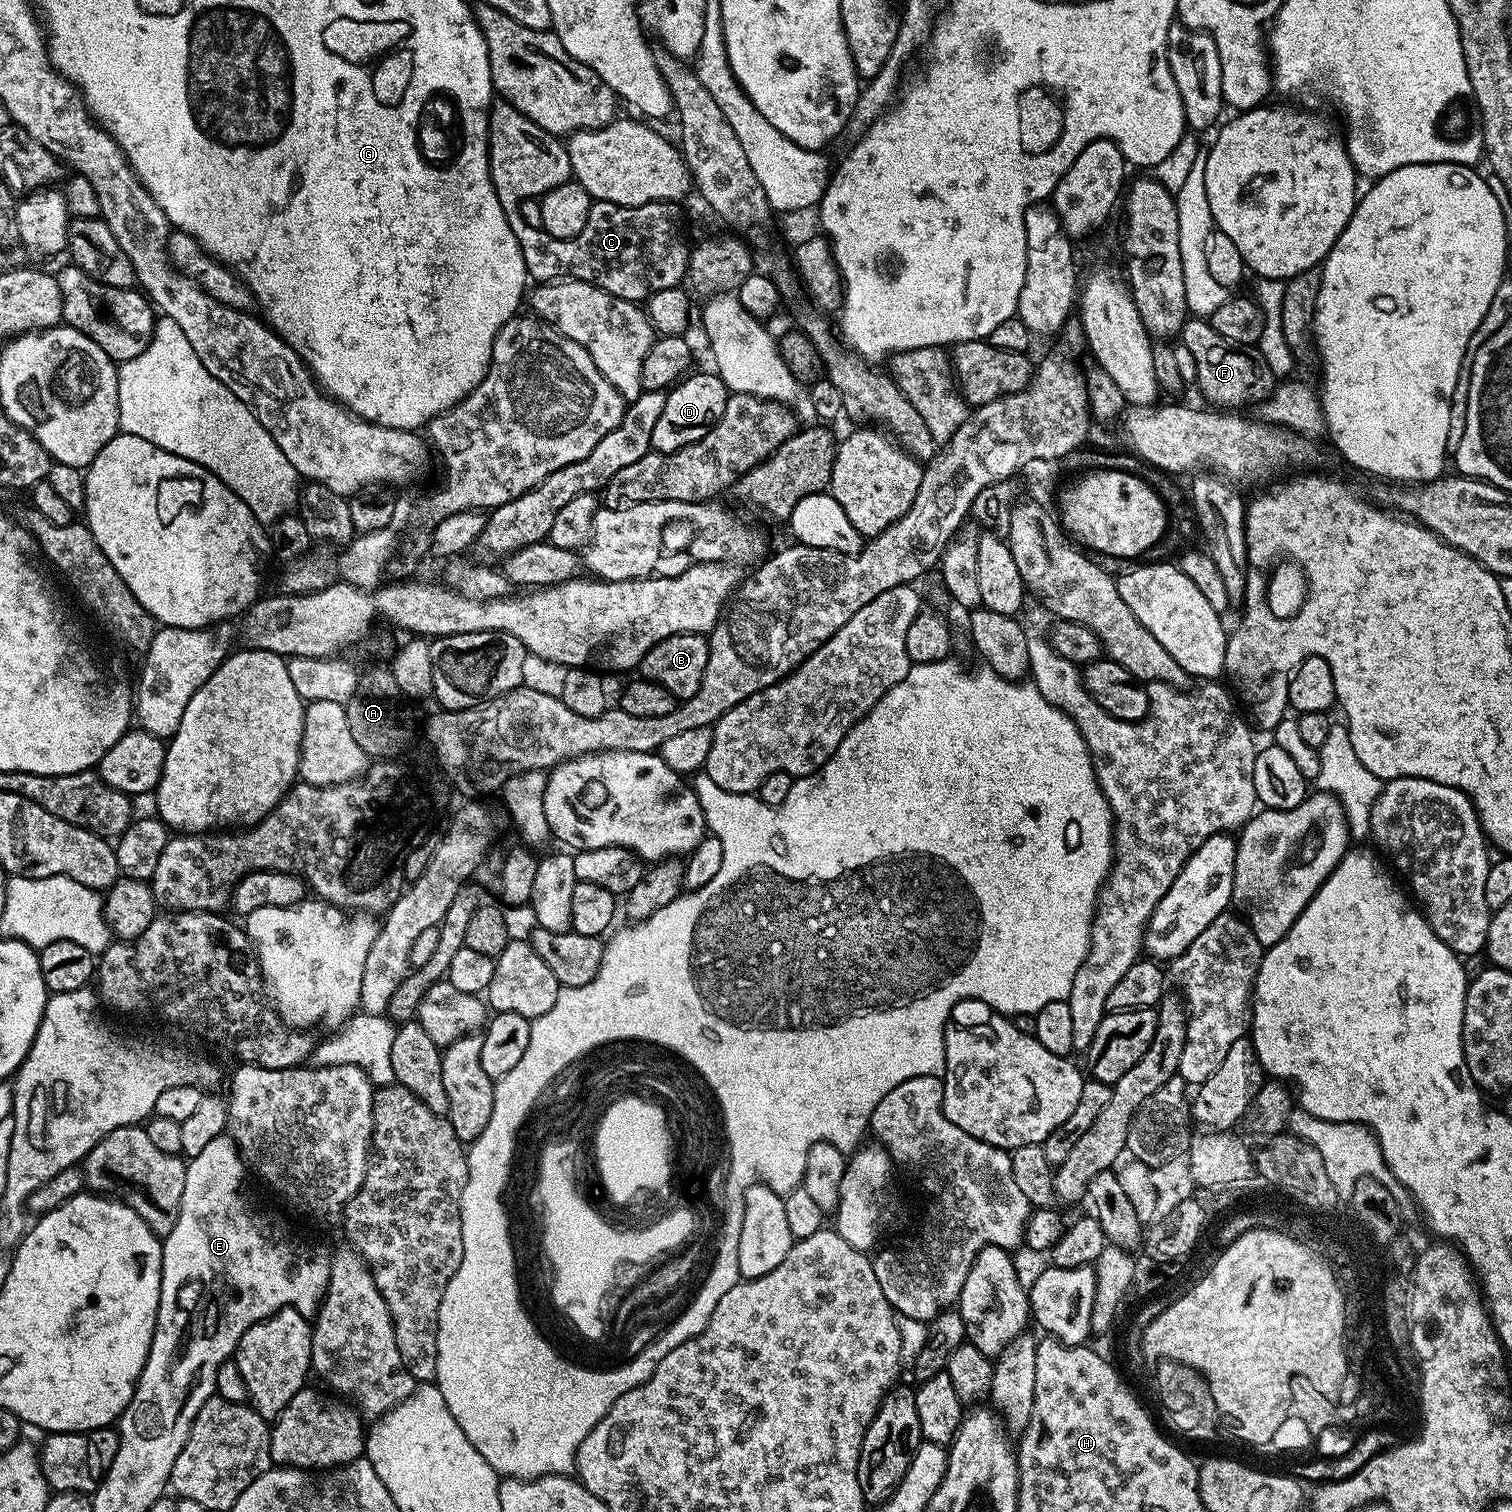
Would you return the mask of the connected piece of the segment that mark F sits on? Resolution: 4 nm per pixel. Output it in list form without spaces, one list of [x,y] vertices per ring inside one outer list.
[[[1189,318],[1178,337],[1179,343],[1190,350],[1196,367],[1195,387],[1209,400],[1209,405],[1220,410],[1240,410],[1243,404],[1259,405],[1272,393],[1278,383],[1277,373],[1264,361],[1259,347],[1235,344],[1218,334],[1204,318]]]

